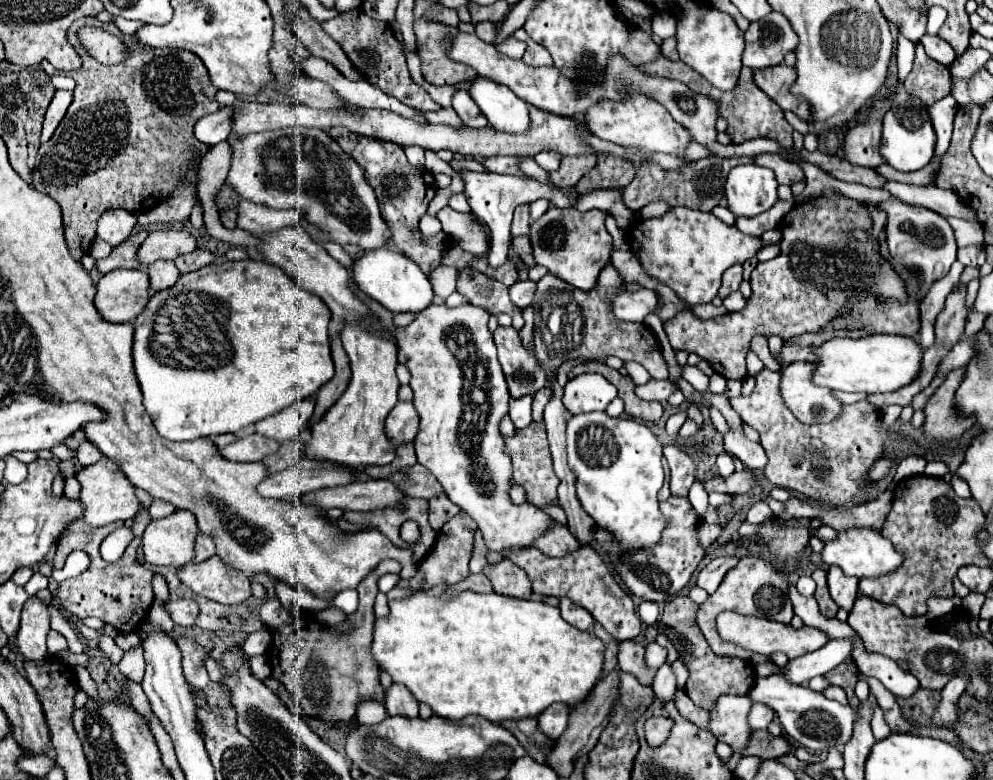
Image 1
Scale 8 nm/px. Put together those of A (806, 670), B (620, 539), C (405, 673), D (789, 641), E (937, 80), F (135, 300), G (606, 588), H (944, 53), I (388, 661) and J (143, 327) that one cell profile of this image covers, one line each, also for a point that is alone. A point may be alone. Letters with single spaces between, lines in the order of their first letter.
A
B
C I
D
E
F
G
H
J

